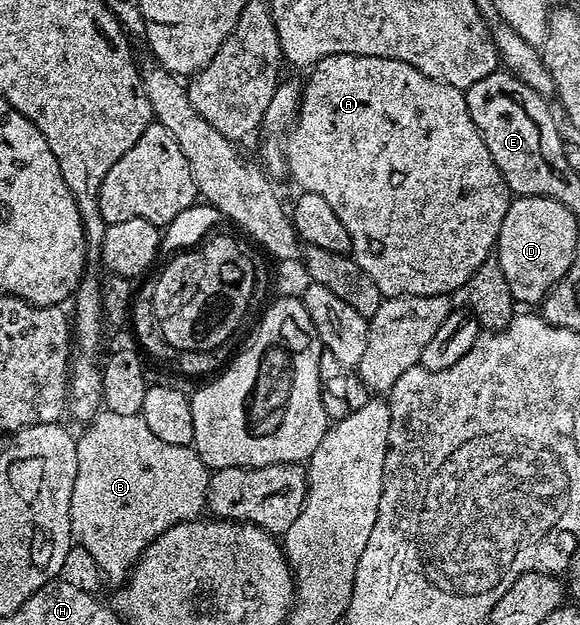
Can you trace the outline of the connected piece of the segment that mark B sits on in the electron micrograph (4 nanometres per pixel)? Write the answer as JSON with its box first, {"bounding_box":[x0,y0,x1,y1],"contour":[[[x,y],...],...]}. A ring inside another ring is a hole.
{"bounding_box":[70,409,210,583],"contour":[[[101,409],[96,416],[83,428],[84,431],[78,435],[76,439],[76,452],[78,453],[78,473],[74,477],[74,493],[70,497],[70,525],[72,526],[72,538],[82,549],[86,549],[86,553],[90,553],[90,557],[96,563],[97,568],[108,579],[120,583],[124,578],[129,578],[130,572],[140,561],[140,556],[144,554],[155,539],[162,533],[166,533],[166,529],[170,529],[179,523],[185,523],[188,519],[197,518],[205,510],[206,500],[208,497],[208,477],[210,469],[198,457],[196,448],[183,447],[182,445],[166,445],[166,441],[158,441],[158,437],[154,437],[154,433],[150,433],[150,429],[146,429],[146,421],[141,419],[139,415],[123,415],[122,413],[114,413],[107,409]]]}

